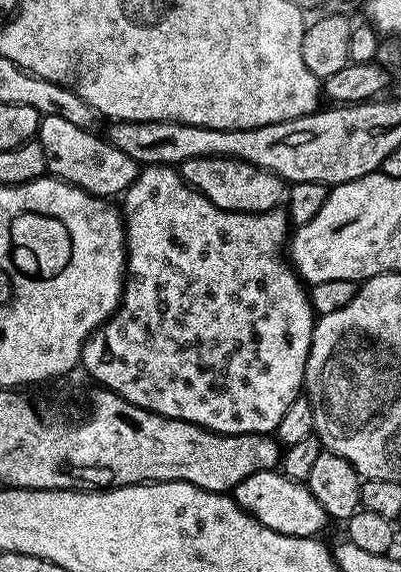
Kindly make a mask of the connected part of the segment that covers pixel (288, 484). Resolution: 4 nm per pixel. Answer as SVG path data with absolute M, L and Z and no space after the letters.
M265 469L256 475L248 475L248 479L244 479L233 488L232 496L235 504L240 506L243 512L250 514L254 520L259 521L264 527L268 527L280 535L317 538L319 536L318 532L328 524L328 518L324 507L320 507L316 495L312 495L309 484L293 481L285 477L280 471Z

